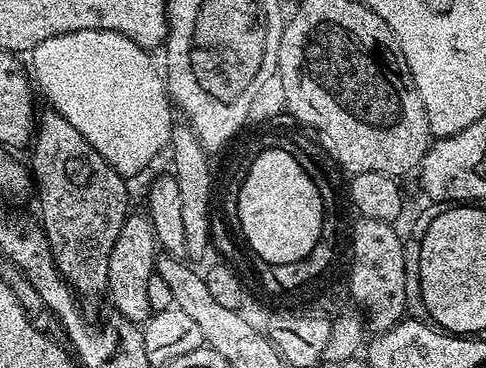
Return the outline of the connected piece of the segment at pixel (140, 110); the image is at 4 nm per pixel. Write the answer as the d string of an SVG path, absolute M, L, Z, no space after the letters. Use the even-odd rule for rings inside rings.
M71 31L50 37L32 48L30 71L35 86L49 99L51 110L56 111L86 137L86 141L115 171L125 177L144 171L156 159L160 150L169 146L174 122L165 80L156 72L147 50L139 47L130 37L113 31Z

